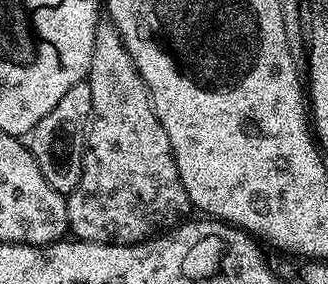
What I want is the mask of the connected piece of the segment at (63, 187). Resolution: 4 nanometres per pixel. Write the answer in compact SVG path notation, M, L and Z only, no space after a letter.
M84 80L73 84L61 101L54 106L37 124L29 135L29 147L36 160L37 168L49 184L64 196L77 188L83 171L83 153L87 147L87 125L91 123L93 108L93 92L89 92L89 84Z

